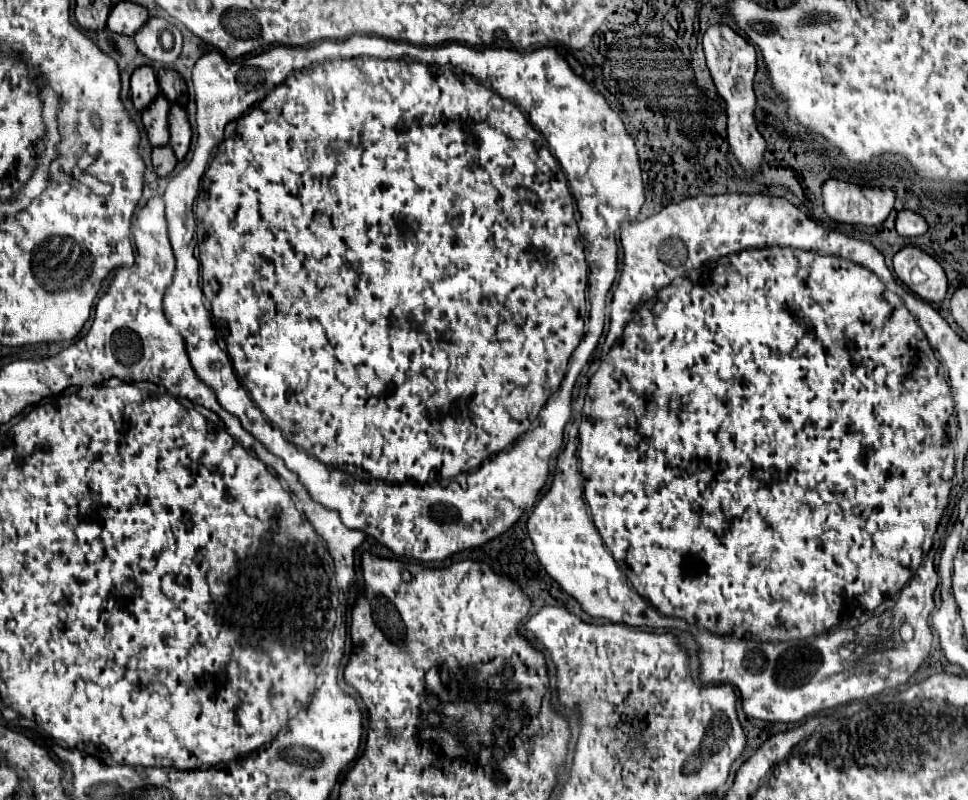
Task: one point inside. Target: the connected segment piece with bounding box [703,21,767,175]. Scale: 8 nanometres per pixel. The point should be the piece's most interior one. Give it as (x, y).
(731, 60)

